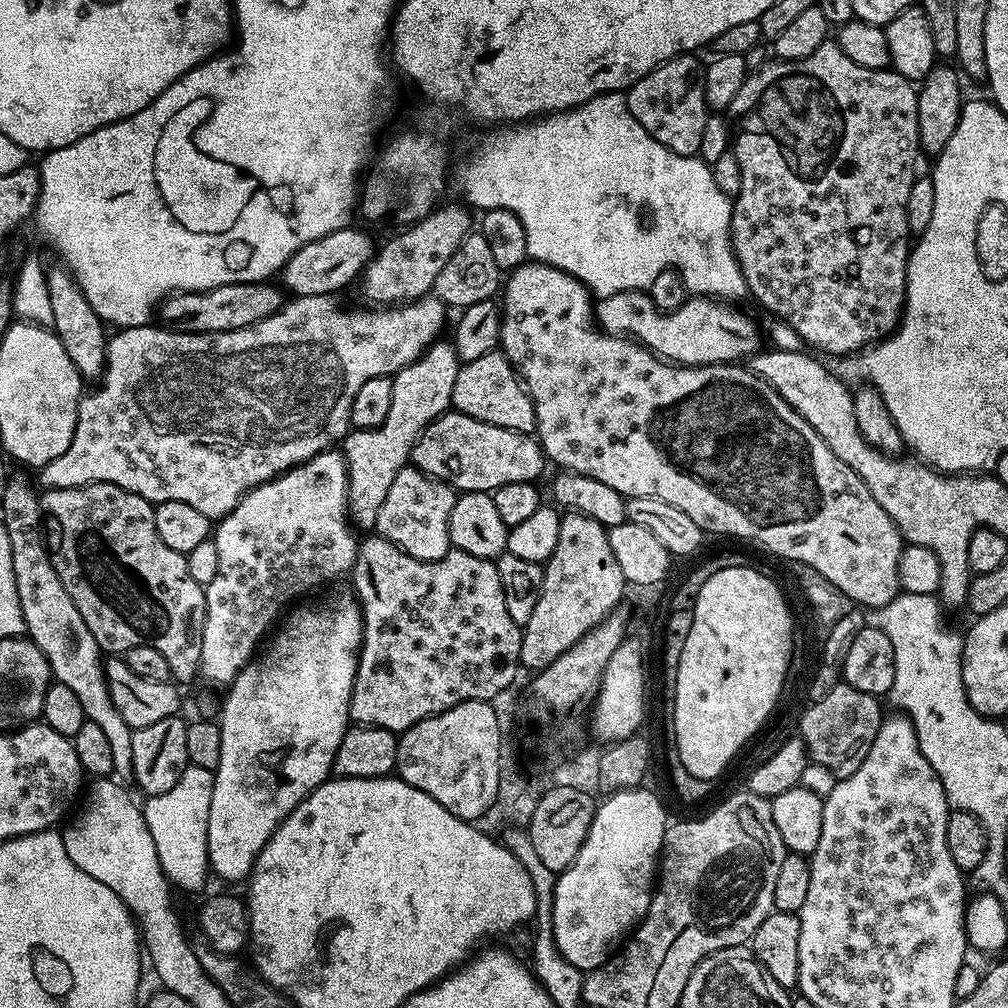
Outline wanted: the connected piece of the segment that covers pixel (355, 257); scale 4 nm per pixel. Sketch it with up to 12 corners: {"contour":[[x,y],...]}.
{"contour":[[349,226],[302,246],[284,264],[295,297],[332,296],[375,252]]}

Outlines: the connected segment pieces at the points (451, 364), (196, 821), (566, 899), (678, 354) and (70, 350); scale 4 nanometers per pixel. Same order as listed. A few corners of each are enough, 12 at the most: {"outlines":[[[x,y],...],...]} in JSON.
{"outlines":[[[431,344],[392,377],[377,428],[349,431],[348,506],[371,529],[462,361]],[[189,764],[142,811],[169,883],[203,888],[215,773]],[[597,803],[555,877],[552,938],[585,974],[648,912],[664,808]],[[644,290],[599,297],[594,320],[677,366],[755,356],[760,336],[710,298],[661,314]],[[67,267],[44,272],[51,329],[85,381],[108,365],[106,325]]]}

